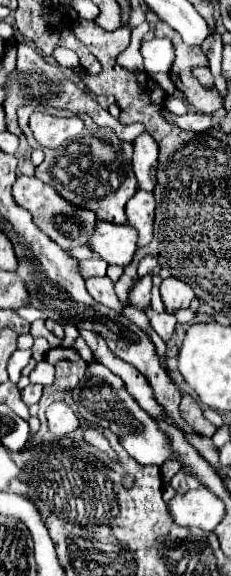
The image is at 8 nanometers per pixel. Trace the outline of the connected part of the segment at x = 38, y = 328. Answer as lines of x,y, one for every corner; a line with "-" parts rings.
35,320
35,322
31,324
31,336
33,336
33,338
39,338
39,336
47,338
49,344
51,344
51,348
55,348
55,344
57,344
57,338
55,338
47,328
45,328
43,320

